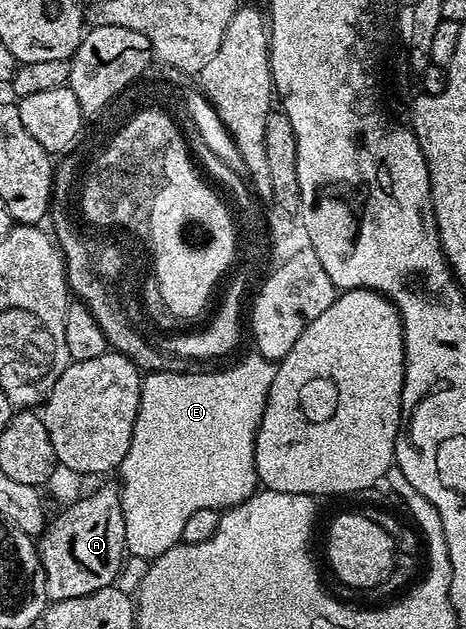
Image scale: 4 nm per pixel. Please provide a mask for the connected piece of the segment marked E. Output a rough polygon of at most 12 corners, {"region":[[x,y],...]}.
{"region":[[275,361],[151,372],[120,465],[143,562],[260,481]]}

